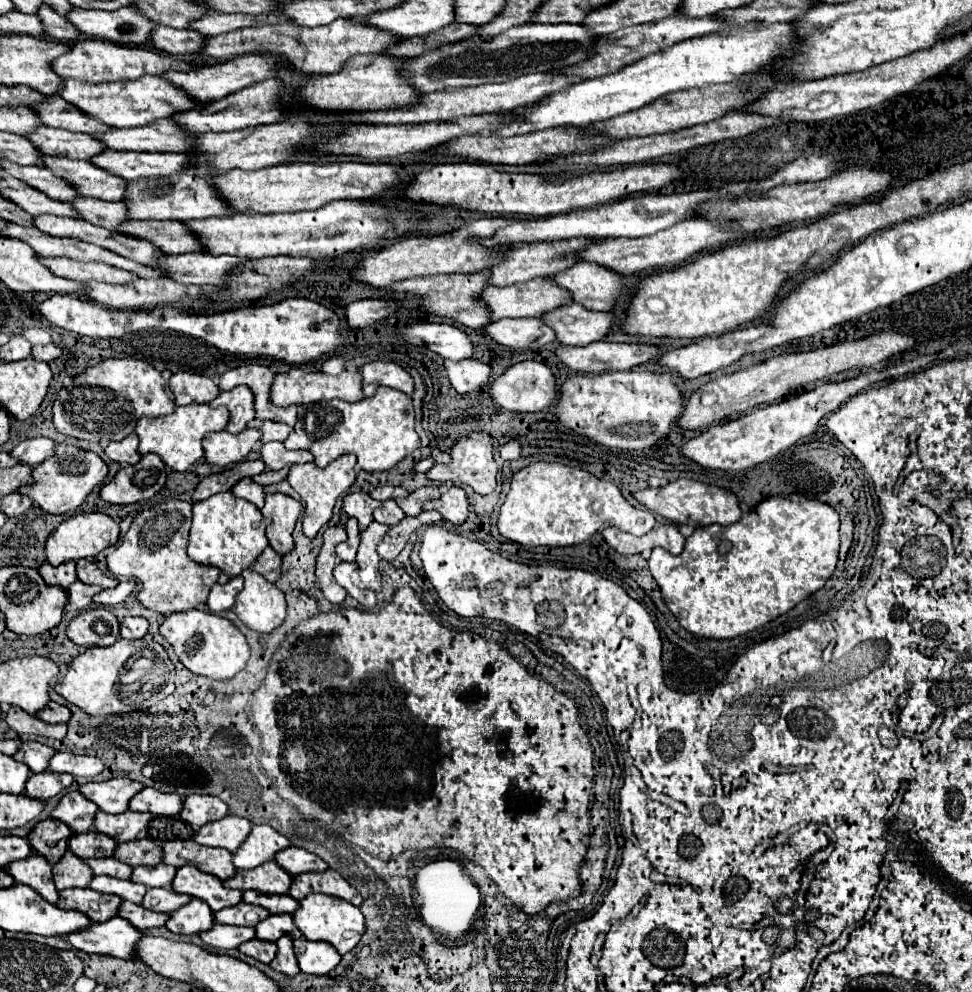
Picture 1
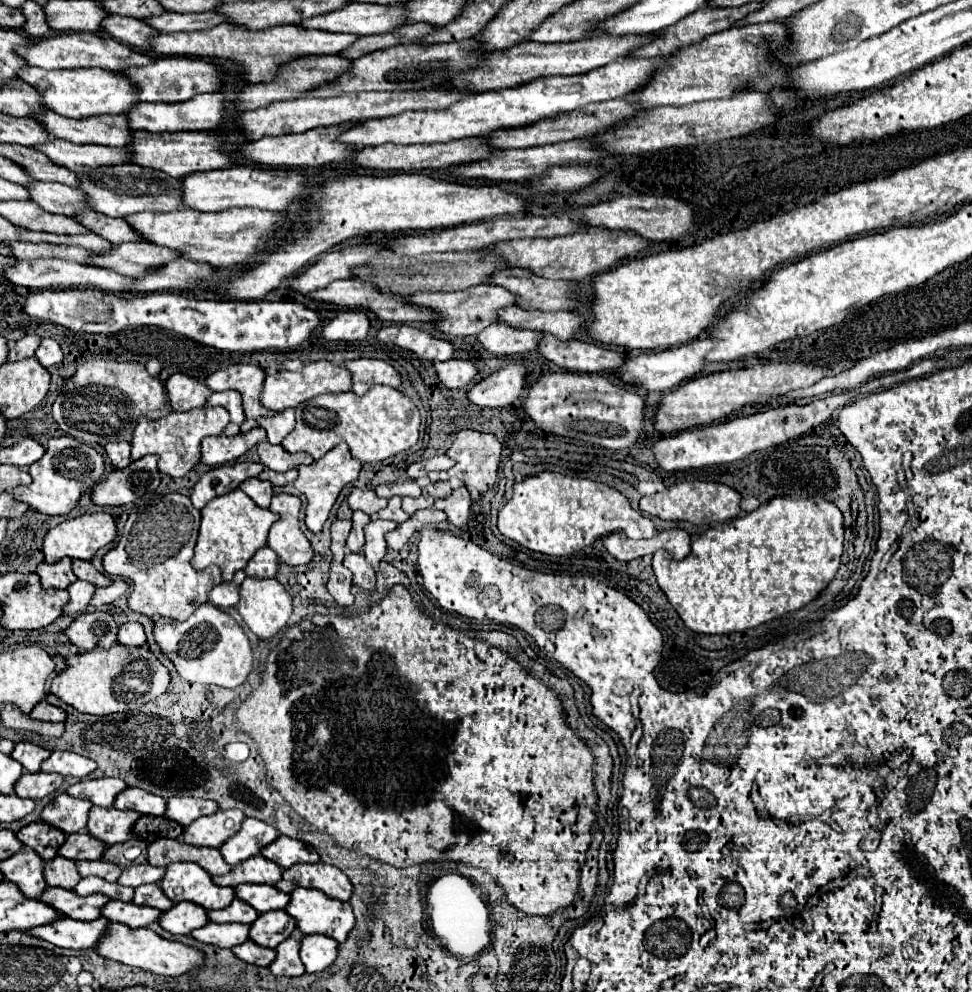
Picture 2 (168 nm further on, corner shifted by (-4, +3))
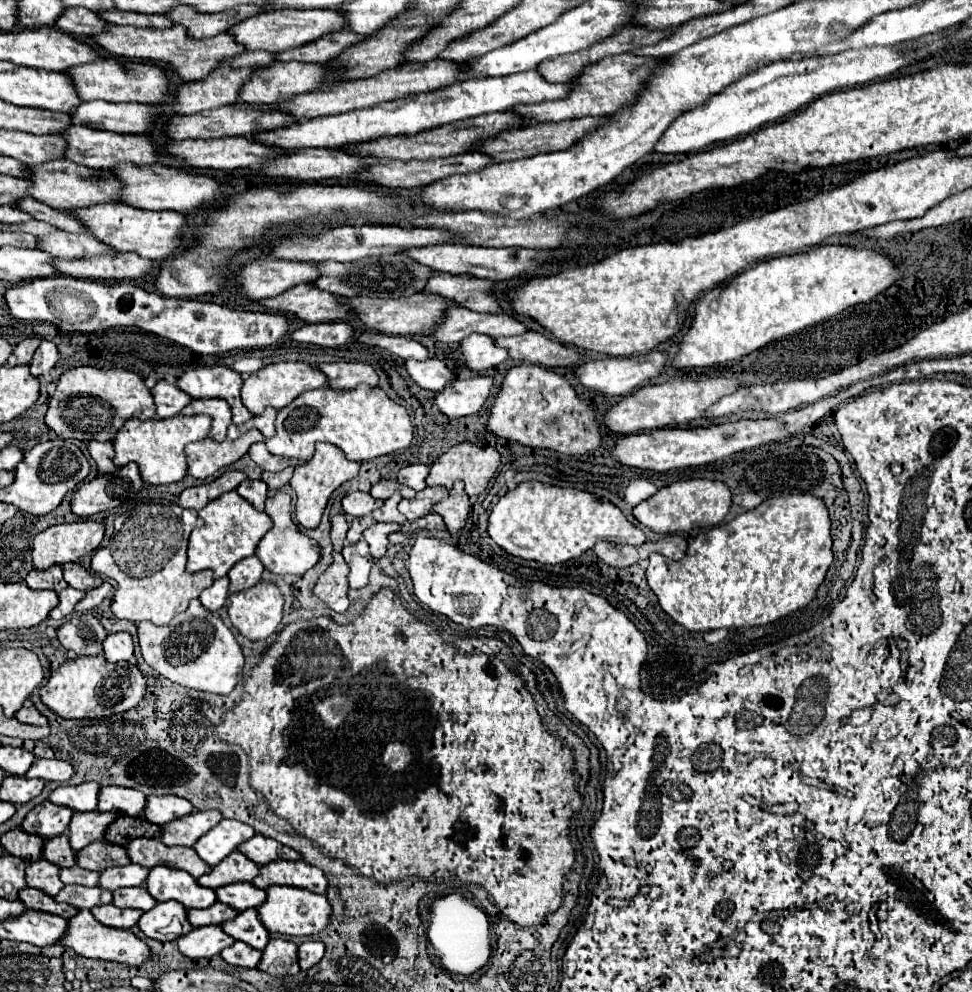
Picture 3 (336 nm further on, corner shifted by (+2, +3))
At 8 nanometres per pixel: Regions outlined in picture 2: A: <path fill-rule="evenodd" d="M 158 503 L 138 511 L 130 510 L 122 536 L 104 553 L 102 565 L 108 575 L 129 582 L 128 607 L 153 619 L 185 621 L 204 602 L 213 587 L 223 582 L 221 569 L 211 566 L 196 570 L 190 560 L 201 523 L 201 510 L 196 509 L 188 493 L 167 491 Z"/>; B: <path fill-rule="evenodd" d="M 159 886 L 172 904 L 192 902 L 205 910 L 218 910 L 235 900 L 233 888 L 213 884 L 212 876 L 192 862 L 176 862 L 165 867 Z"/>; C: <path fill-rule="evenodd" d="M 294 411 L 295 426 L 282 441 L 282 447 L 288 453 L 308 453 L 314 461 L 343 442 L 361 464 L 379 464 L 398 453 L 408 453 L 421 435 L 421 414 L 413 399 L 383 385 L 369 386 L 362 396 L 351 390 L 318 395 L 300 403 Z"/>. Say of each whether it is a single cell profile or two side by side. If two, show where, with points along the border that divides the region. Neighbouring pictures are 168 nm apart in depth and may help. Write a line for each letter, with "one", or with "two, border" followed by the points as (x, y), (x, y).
A: one
B: one
C: one

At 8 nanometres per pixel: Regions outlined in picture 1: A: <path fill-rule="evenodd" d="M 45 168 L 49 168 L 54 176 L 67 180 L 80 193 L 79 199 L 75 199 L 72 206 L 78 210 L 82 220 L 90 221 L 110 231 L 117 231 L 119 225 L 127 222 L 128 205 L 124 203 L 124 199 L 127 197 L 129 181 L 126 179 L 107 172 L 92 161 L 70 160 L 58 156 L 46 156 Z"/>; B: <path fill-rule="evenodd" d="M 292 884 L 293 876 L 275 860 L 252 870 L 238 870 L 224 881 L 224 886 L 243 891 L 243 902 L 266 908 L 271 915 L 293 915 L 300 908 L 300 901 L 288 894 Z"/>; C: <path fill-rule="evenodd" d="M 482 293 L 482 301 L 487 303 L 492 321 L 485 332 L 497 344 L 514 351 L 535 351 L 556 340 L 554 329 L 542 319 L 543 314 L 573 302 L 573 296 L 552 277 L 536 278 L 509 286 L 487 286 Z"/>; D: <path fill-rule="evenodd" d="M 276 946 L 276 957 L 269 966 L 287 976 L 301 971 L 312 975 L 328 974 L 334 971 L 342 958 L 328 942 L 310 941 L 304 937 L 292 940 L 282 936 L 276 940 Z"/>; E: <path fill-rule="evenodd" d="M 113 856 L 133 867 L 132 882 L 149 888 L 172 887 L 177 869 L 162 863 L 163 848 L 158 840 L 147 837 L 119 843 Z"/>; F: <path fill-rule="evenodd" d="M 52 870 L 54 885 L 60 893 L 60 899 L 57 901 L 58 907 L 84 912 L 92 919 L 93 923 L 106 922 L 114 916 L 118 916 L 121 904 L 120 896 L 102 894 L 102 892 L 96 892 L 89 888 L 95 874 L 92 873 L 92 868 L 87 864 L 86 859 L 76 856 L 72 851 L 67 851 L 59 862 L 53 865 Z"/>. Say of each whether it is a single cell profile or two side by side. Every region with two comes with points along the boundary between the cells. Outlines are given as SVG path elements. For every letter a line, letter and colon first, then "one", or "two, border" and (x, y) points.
A: two, border (80, 195), (110, 201), (123, 201)
B: two, border (243, 891), (255, 890), (261, 891), (264, 894), (287, 893)
C: two, border (540, 317), (505, 317), (492, 321)
D: two, border (293, 940), (294, 955), (301, 970)
E: two, border (161, 863), (154, 865), (141, 864), (133, 867)
F: two, border (88, 888), (67, 887), (59, 891)

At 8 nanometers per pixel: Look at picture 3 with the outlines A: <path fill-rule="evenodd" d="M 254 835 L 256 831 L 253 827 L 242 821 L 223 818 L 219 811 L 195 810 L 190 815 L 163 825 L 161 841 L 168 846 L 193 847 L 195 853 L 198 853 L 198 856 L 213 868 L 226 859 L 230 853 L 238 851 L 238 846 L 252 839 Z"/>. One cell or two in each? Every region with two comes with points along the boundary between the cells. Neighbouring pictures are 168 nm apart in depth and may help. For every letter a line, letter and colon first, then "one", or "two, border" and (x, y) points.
A: two, border (223, 818), (212, 826), (193, 846)

